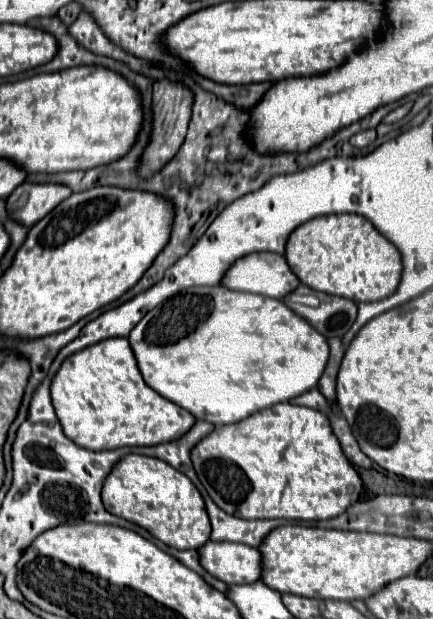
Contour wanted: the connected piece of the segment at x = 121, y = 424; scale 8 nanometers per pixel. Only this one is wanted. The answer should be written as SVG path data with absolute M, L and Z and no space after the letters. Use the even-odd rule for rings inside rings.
M127 338L103 340L103 344L93 344L91 348L83 348L83 352L75 352L65 358L51 380L51 402L65 436L87 450L155 446L161 442L177 440L179 436L183 436L183 432L187 432L187 428L191 428L191 424L195 424L195 418L187 410L159 396L153 388L145 384Z

